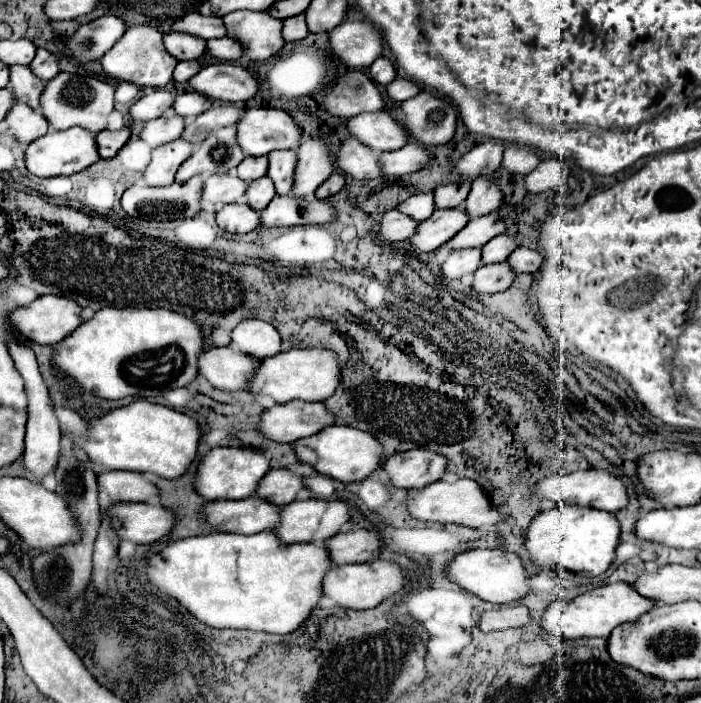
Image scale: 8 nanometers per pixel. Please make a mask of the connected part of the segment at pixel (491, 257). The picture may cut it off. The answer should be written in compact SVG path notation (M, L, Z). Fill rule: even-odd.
M500 234L494 236L488 244L484 244L482 248L482 262L484 264L496 264L496 262L504 262L520 244L516 242L514 236L510 234Z

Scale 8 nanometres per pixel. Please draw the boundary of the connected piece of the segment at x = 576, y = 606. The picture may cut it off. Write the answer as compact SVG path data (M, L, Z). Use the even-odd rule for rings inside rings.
M630 582L606 584L602 588L596 588L592 592L586 592L582 596L574 598L572 602L564 602L564 600L552 602L542 616L542 628L546 628L548 632L552 632L554 636L564 638L564 640L594 638L594 636L606 638L618 624L638 620L642 614L650 612L654 608L654 604L656 604L654 600L640 596L640 592L636 592L634 584L630 584Z

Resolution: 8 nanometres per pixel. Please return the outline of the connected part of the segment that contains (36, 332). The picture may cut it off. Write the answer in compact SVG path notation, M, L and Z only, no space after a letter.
M40 296L30 306L18 308L16 312L12 312L10 324L24 338L34 340L38 344L54 346L54 344L62 342L66 336L70 336L70 332L74 332L74 328L78 328L82 324L82 306L64 296Z

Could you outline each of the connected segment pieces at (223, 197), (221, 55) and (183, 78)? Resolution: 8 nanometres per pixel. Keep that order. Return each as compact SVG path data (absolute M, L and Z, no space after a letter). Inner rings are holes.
M212 174L204 180L202 198L212 204L230 204L238 202L246 194L248 182L230 174Z
M218 38L218 40L208 40L206 50L218 58L218 60L226 60L226 62L236 62L238 58L242 58L244 48L242 44L238 44L238 40L232 38Z
M190 60L190 62L178 62L176 70L174 70L174 82L188 82L194 74L198 74L202 70L198 60Z

